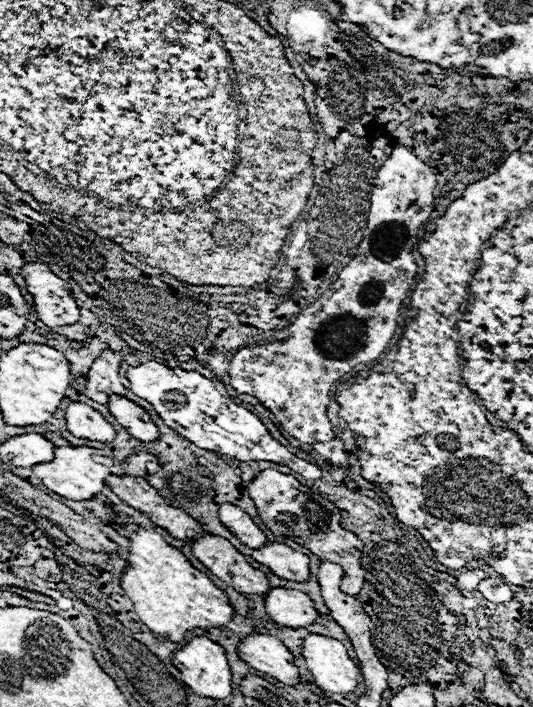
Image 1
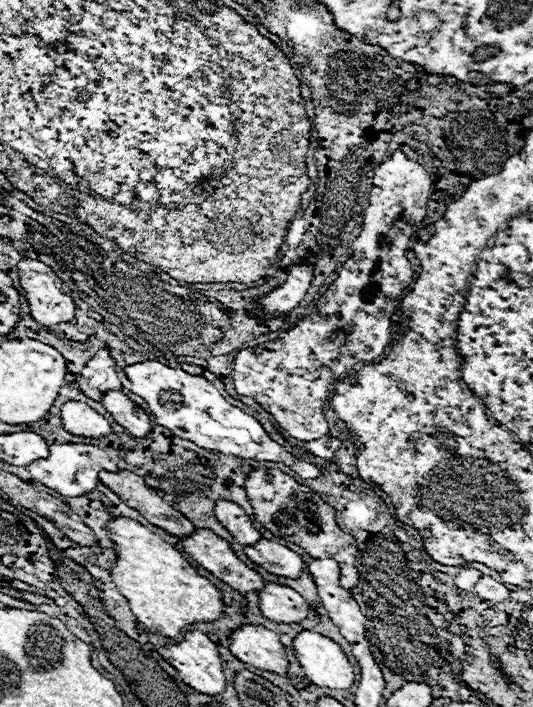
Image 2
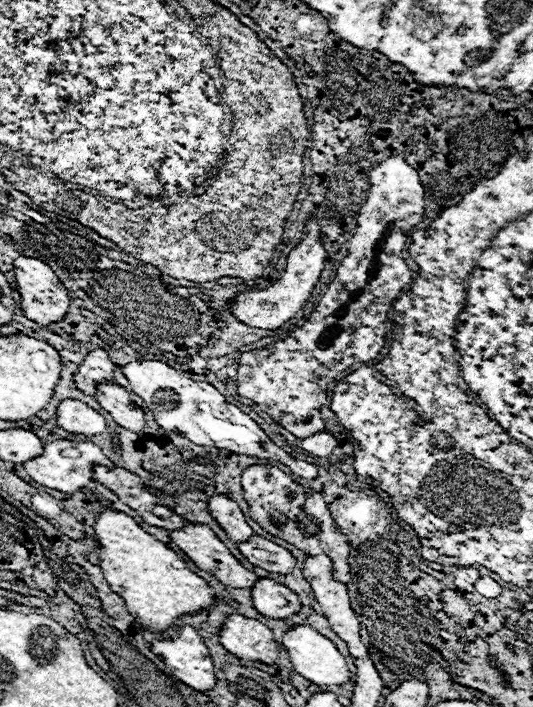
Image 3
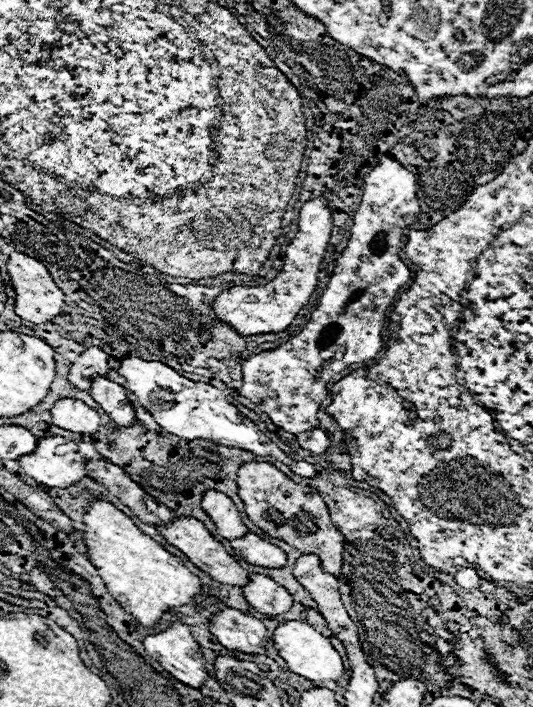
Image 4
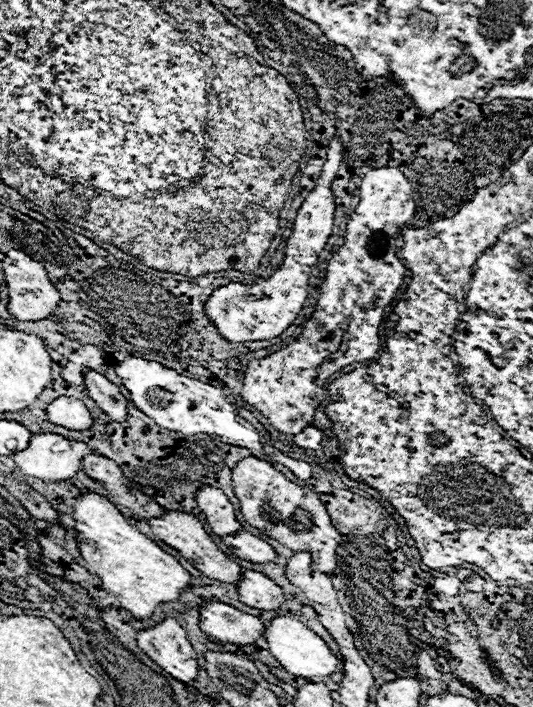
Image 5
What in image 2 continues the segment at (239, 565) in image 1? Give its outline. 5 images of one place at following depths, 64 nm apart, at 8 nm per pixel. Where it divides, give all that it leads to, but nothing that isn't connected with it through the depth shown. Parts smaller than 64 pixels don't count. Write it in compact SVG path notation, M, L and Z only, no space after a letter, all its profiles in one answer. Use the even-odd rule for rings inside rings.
M198 528L192 536L182 538L186 552L216 578L236 588L238 592L260 592L264 578L248 568L230 548L230 544L210 530Z

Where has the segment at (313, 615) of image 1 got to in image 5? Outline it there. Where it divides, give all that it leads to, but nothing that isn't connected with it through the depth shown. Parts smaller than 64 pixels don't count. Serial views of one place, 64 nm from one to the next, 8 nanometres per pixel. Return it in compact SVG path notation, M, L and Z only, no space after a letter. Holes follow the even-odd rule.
M252 570L242 572L242 580L238 582L240 602L258 610L278 610L286 598L278 584L274 584L268 576Z

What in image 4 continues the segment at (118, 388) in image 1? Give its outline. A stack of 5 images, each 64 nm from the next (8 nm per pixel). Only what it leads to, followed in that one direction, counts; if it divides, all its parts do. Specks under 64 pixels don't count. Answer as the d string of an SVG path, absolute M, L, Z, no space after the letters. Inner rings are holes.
M92 346L88 350L84 350L78 360L70 366L68 372L68 380L76 386L76 388L84 388L90 390L92 386L92 376L108 376L110 370L110 362L108 362L108 354L104 350L100 350L98 346Z

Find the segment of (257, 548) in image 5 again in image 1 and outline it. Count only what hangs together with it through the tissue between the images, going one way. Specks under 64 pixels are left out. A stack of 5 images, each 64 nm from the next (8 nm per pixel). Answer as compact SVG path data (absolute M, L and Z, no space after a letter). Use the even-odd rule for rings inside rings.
M270 542L264 548L252 552L254 560L268 566L276 576L284 580L304 582L310 578L310 560L306 554L292 550L286 544Z

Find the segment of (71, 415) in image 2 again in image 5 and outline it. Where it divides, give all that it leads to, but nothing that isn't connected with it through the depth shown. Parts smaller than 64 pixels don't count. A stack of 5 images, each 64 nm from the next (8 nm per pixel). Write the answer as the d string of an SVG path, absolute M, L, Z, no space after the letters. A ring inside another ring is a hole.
M60 396L48 404L46 420L68 430L88 430L94 424L90 410L80 400L68 396Z

